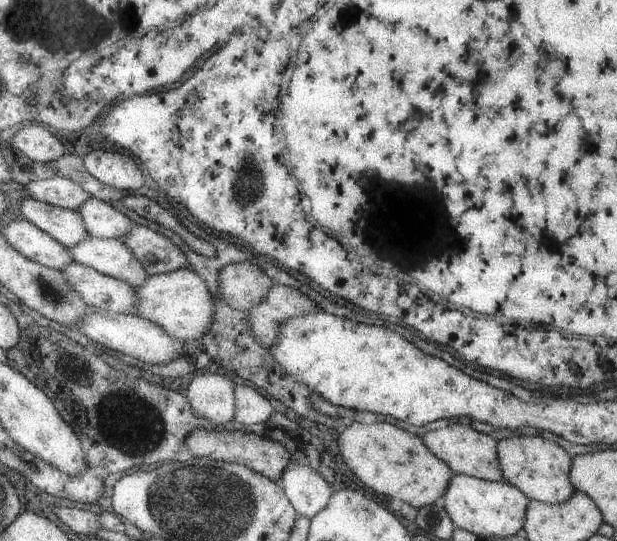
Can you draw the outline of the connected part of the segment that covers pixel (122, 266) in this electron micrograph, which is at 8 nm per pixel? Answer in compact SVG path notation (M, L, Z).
M87 238L71 250L71 256L78 263L91 266L103 274L130 282L141 288L151 276L145 266L133 256L124 239Z

